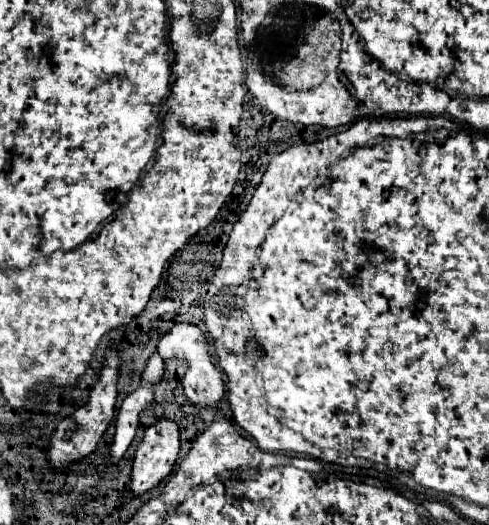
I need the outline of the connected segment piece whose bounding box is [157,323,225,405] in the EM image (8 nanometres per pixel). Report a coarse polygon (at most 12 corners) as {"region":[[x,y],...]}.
{"region":[[177,323],[157,350],[187,363],[189,401],[215,405],[225,397],[199,325]]}

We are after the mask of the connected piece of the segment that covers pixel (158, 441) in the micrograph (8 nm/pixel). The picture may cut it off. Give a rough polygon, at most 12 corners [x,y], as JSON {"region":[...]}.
{"region":[[173,419],[145,431],[133,459],[131,491],[165,479],[179,455]]}

